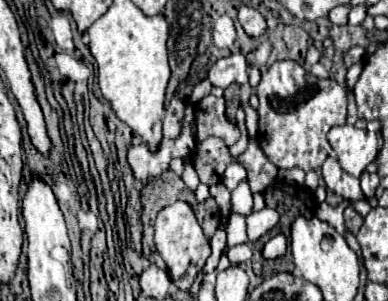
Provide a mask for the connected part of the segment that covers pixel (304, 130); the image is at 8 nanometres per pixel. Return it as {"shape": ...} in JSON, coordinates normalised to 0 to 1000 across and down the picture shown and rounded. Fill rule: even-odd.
{"shape":[[[711,203],[670,262],[660,289],[660,316],[670,329],[665,355],[665,468],[680,515],[716,555],[716,561],[758,561],[773,555],[784,568],[820,568],[835,528],[851,515],[851,475],[840,442],[861,415],[892,409],[892,296],[871,282],[861,262],[820,262],[789,223],[768,216],[763,203]]]}

